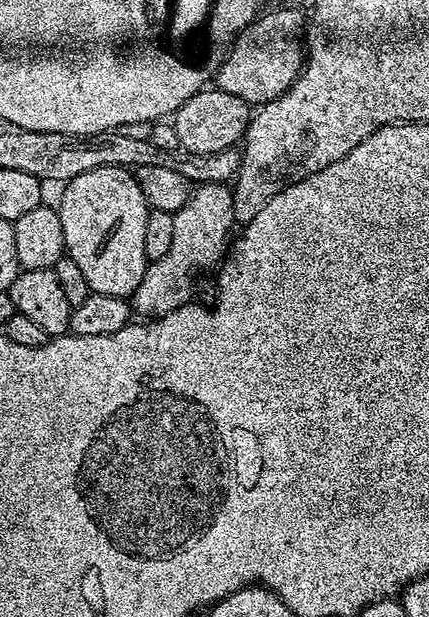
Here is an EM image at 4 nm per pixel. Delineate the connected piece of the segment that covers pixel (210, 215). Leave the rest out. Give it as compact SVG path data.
M226 183L197 186L191 192L188 203L184 203L184 207L180 207L180 211L173 215L172 251L167 251L160 259L147 264L144 279L140 279L140 287L136 287L132 298L133 312L137 316L139 313L142 319L163 317L191 304L193 297L190 296L194 293L194 280L198 273L205 269L213 270L225 258L228 238L231 236L230 228L236 225L231 186Z

